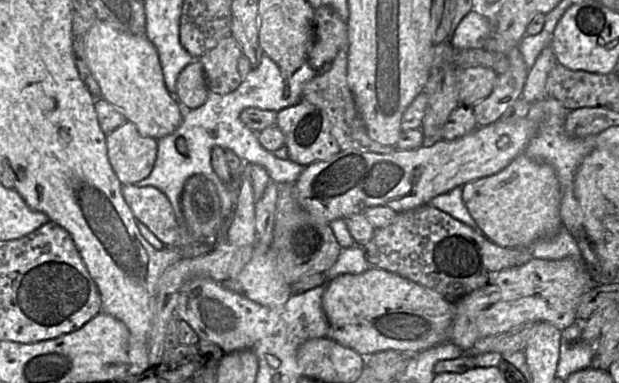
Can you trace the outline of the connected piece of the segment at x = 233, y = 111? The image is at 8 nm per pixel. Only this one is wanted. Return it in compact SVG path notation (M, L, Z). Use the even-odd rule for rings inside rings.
M264 54L258 67L252 68L249 74L242 79L241 84L236 90L225 95L220 95L208 90L207 99L202 106L191 110L183 110L183 120L179 127L173 133L157 140L157 158L152 172L147 178L137 182L135 186L142 187L144 184L154 184L162 189L163 187L168 187L167 190L171 194L170 198L172 200L179 200L182 183L193 175L190 173L196 170L204 171L212 178L213 182L218 182L216 173L209 165L209 163L211 163L212 148L215 146L223 150L231 150L246 163L262 166L267 171L270 180L275 183L294 184L305 167L289 159L277 158L272 152L266 150L258 140L258 133L249 129L242 123L240 120L240 113L246 108L257 108L278 112L286 107L293 106L301 101L302 90L305 83L317 75L319 75L317 70L313 69L311 65L306 62L295 72L285 77L278 65L269 56Z

